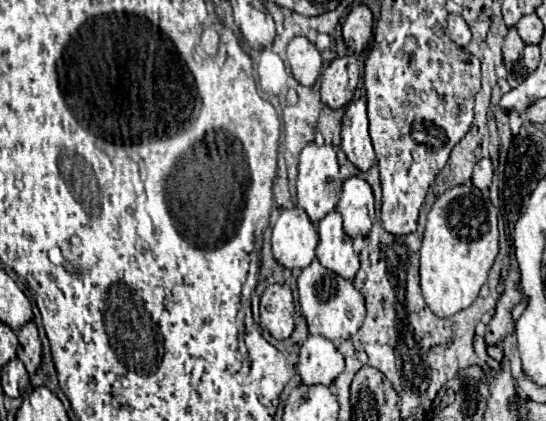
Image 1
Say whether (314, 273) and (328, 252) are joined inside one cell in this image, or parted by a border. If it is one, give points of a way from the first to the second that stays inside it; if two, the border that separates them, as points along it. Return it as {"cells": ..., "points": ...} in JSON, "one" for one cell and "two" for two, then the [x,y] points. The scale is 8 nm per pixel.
{"cells":"two","points":[[315,258],[326,269],[333,271],[336,275],[348,281],[353,281]]}

